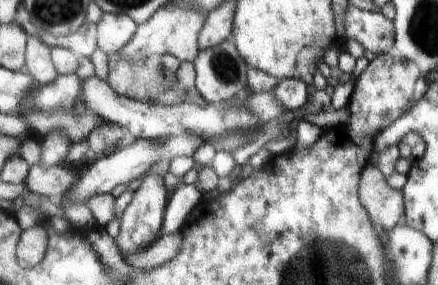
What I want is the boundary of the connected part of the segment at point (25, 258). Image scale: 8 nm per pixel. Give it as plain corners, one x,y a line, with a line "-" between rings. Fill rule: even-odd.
35,225
25,229
19,242
17,263
22,268
35,267
45,257
48,239
44,226

